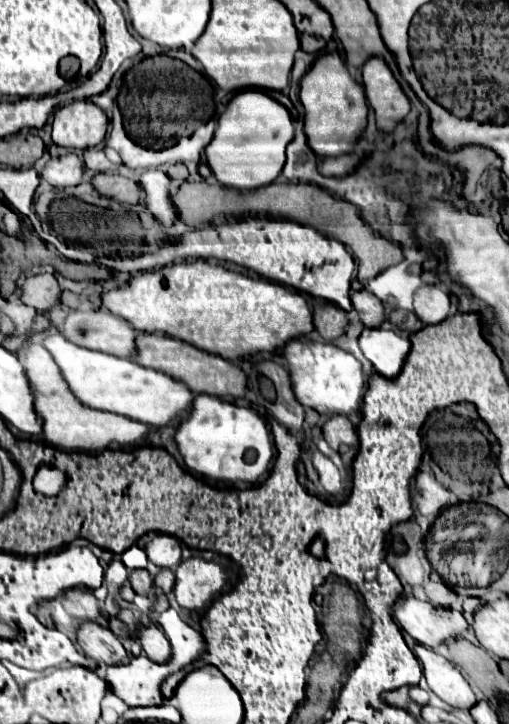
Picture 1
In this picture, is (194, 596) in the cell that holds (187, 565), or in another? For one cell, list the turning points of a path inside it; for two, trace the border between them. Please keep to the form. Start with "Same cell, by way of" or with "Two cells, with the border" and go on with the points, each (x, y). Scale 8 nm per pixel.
Same cell, by way of (196, 596)

